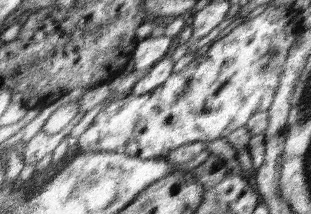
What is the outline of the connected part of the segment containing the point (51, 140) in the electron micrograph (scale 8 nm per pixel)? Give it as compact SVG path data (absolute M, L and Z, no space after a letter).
M79 112L70 120L70 123L63 127L58 133L52 135L40 130L34 137L32 137L27 143L25 150L22 154L25 164L38 163L44 155L54 151L60 141L70 134L72 128L78 124L83 118L85 112Z

